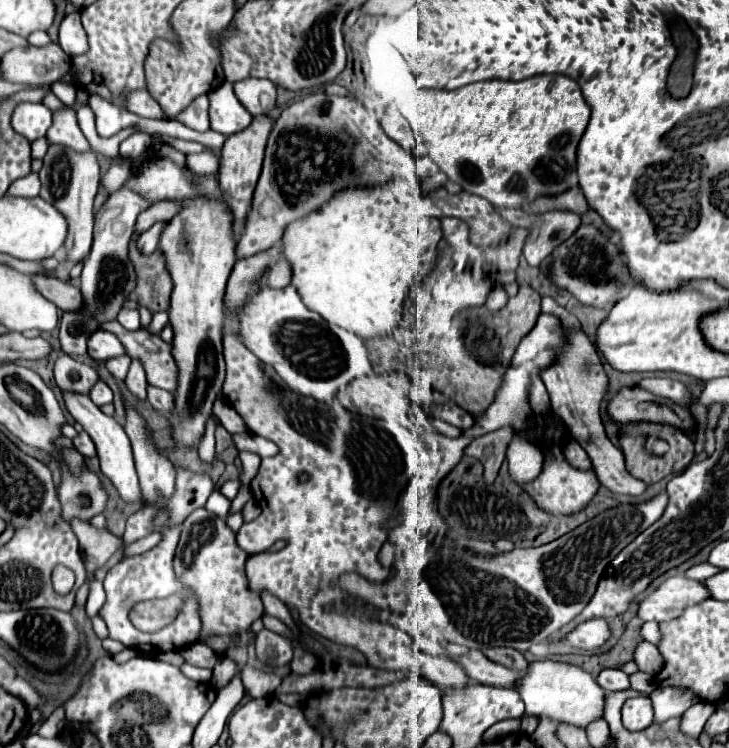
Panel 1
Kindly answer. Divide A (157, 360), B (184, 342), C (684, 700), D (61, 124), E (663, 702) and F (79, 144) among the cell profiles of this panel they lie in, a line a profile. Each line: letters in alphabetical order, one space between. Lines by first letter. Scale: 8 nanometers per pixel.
A
B
C E
D F

